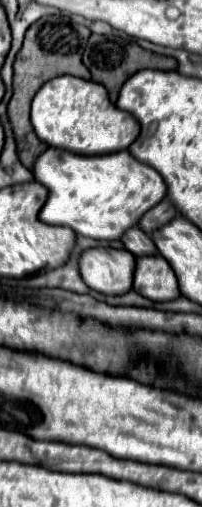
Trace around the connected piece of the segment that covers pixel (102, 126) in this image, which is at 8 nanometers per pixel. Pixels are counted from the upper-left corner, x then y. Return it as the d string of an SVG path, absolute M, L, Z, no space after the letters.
M73 75L55 77L37 91L31 105L31 123L47 145L81 155L103 155L129 149L141 131L133 115L117 109L109 101L109 93L103 85Z

